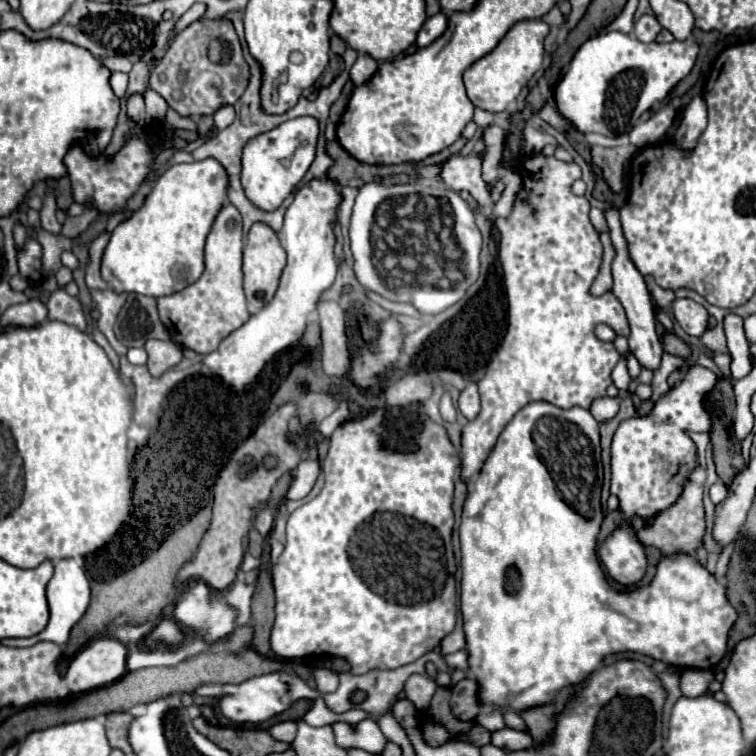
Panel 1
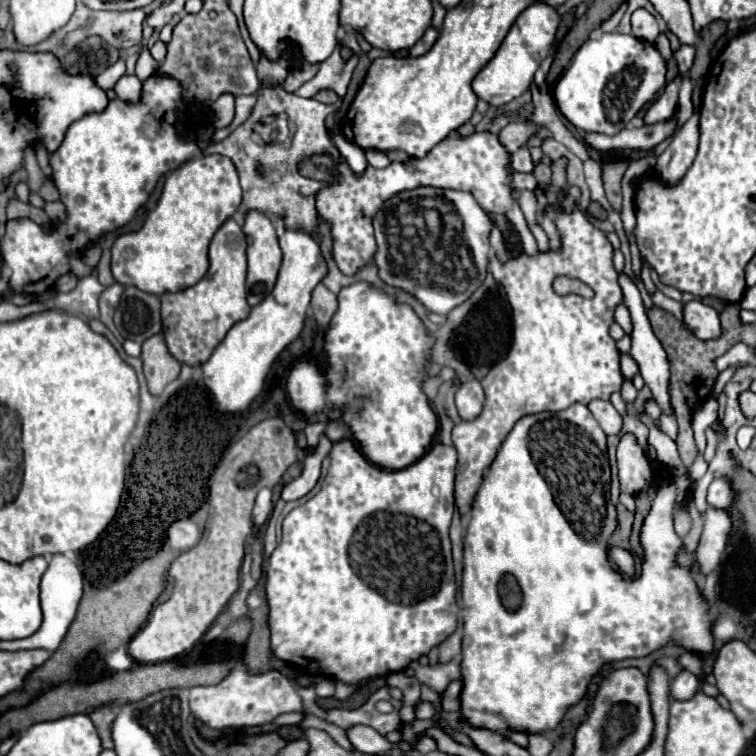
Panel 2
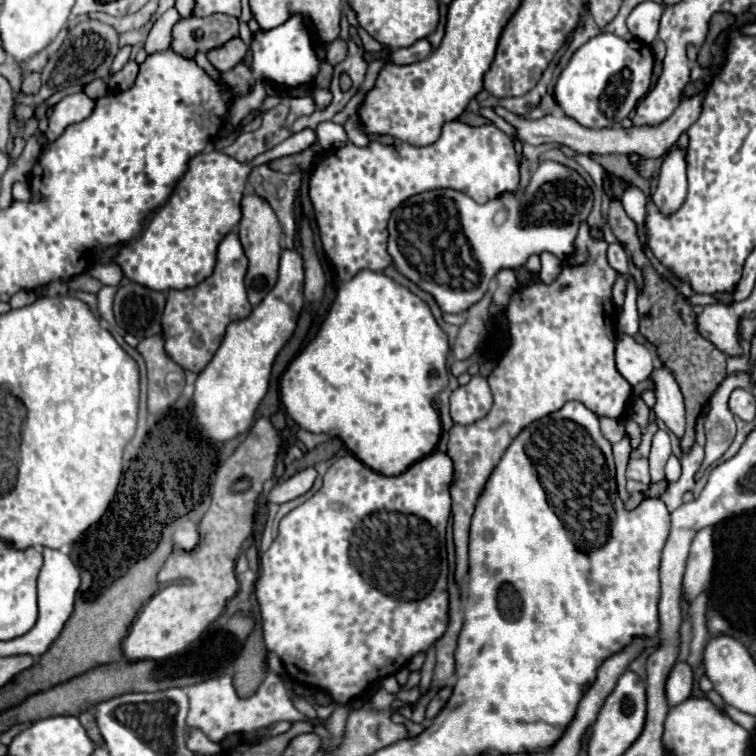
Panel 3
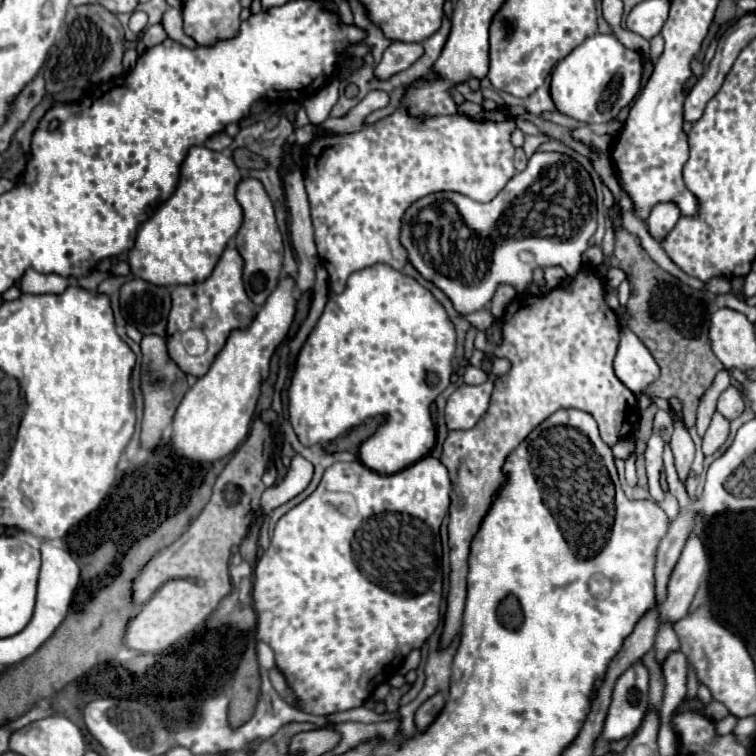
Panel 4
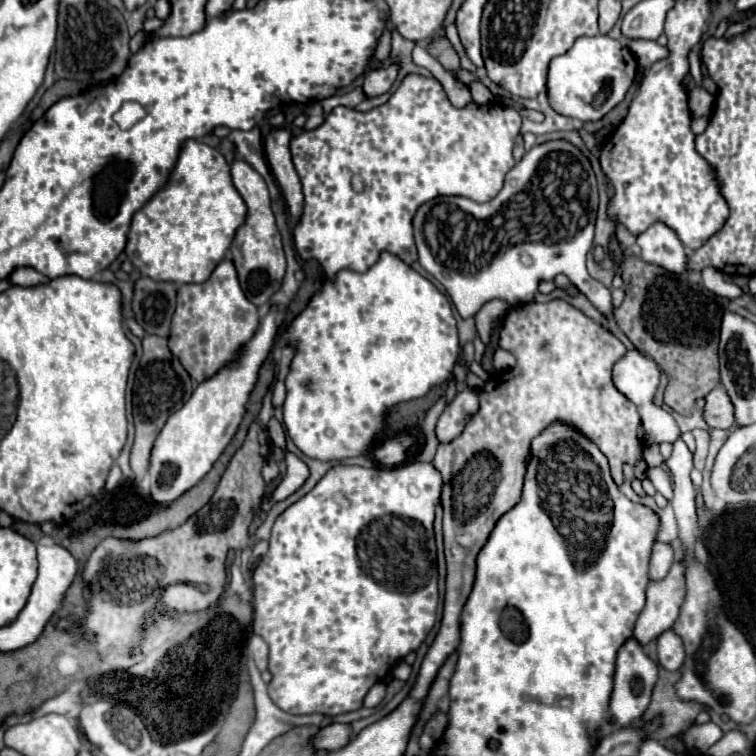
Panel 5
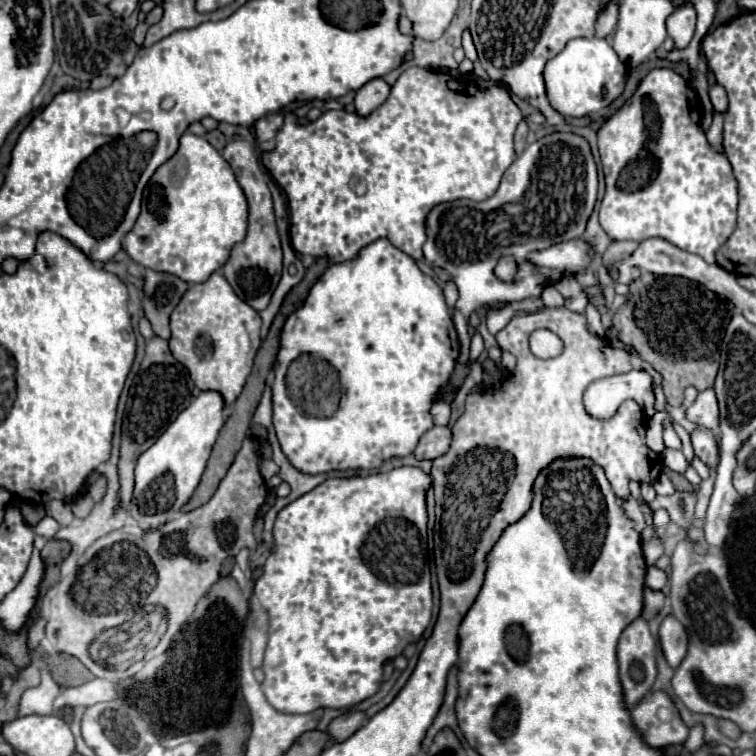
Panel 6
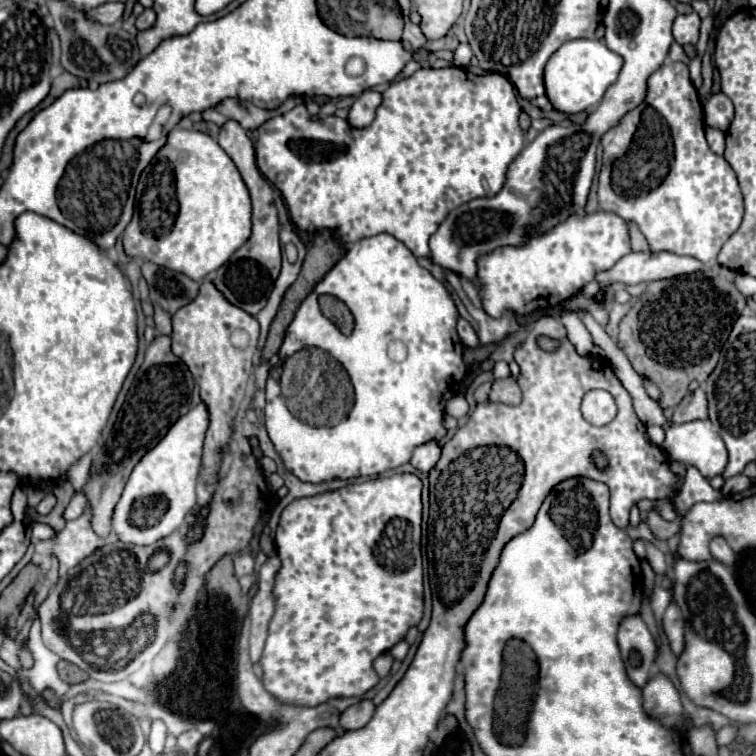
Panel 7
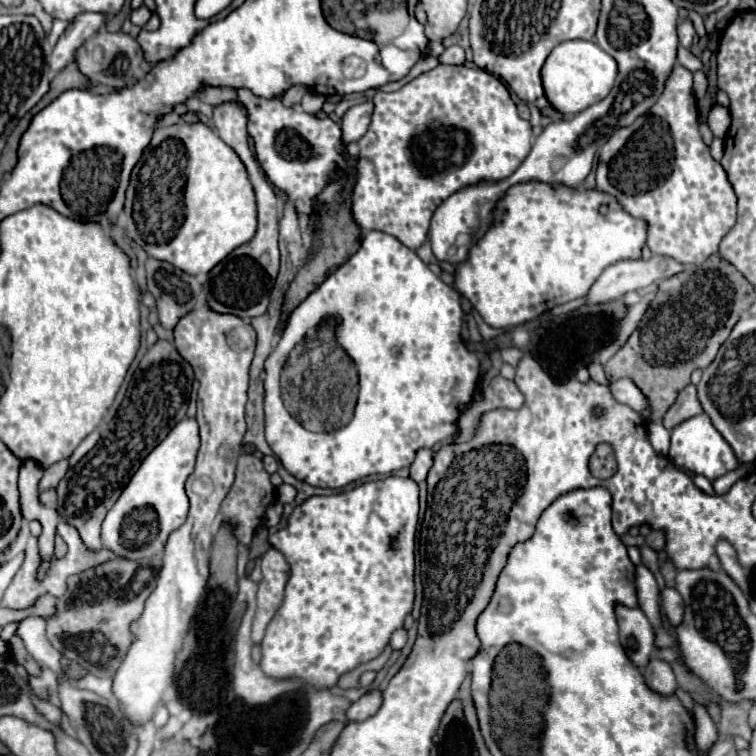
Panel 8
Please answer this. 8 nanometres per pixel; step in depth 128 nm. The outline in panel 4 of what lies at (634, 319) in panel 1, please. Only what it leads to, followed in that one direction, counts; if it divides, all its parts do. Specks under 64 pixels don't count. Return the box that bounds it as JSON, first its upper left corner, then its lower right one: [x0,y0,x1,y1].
[668,398,694,480]

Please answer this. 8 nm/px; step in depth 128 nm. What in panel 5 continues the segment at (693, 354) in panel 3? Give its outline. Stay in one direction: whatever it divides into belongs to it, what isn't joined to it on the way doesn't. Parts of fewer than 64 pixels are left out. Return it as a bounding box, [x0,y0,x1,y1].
[614,254,718,416]

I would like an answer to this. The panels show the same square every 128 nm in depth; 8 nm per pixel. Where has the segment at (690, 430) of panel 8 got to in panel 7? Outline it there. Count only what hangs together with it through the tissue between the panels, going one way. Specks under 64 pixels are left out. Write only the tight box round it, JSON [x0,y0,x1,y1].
[664,420,728,478]

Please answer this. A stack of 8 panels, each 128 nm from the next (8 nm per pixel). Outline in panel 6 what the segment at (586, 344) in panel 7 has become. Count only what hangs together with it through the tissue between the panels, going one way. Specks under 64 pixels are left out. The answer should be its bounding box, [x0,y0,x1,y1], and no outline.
[542,286,564,308]

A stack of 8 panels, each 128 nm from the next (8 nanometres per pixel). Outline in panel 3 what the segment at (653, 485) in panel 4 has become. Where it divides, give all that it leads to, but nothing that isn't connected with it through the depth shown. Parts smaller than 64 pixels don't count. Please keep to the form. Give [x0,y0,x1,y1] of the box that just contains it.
[650,430,670,482]

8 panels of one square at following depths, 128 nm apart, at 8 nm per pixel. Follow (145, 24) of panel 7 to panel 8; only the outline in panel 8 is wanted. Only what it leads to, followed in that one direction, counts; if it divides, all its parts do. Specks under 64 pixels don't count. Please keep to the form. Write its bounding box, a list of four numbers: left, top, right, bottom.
[130,6,152,26]

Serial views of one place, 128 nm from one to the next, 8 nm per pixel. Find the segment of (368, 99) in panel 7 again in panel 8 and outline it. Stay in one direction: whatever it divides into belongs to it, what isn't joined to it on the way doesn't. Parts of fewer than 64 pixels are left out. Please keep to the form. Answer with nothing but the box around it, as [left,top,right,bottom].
[342,102,374,144]

